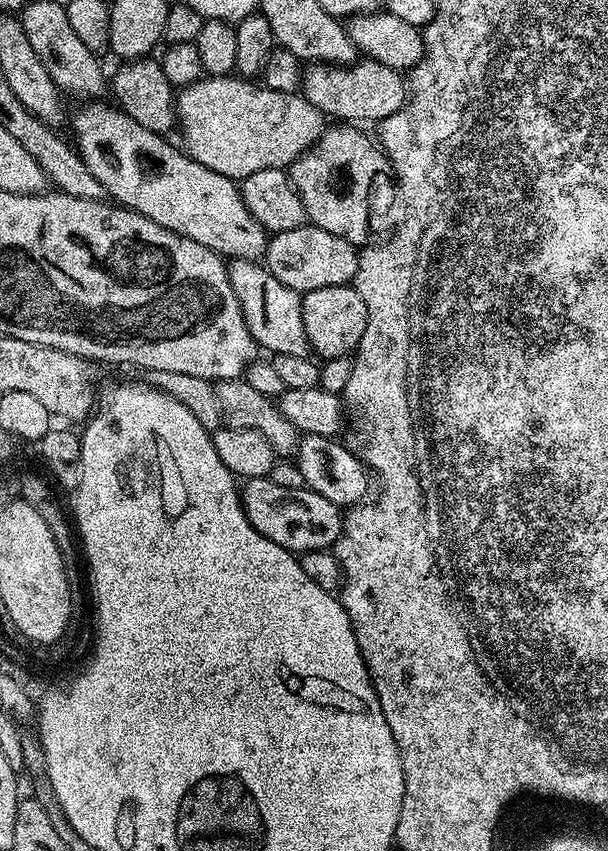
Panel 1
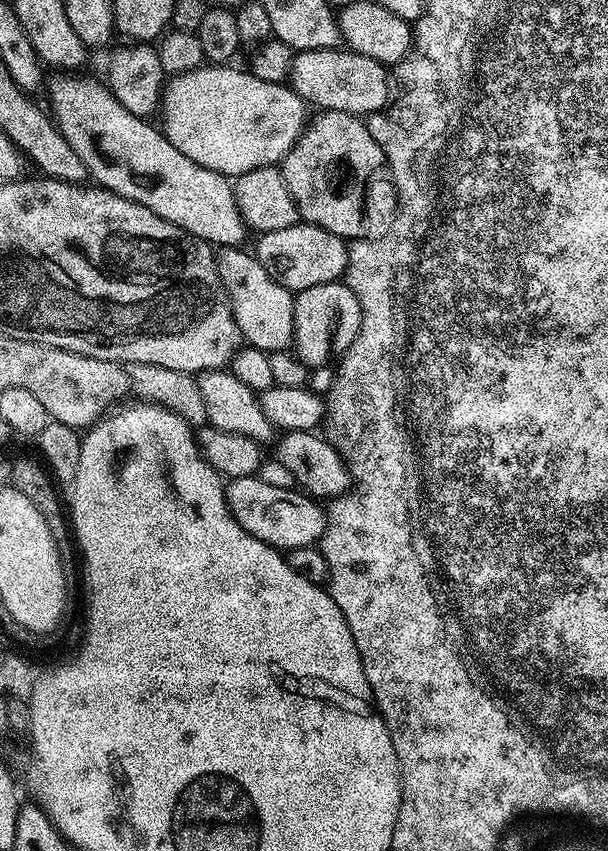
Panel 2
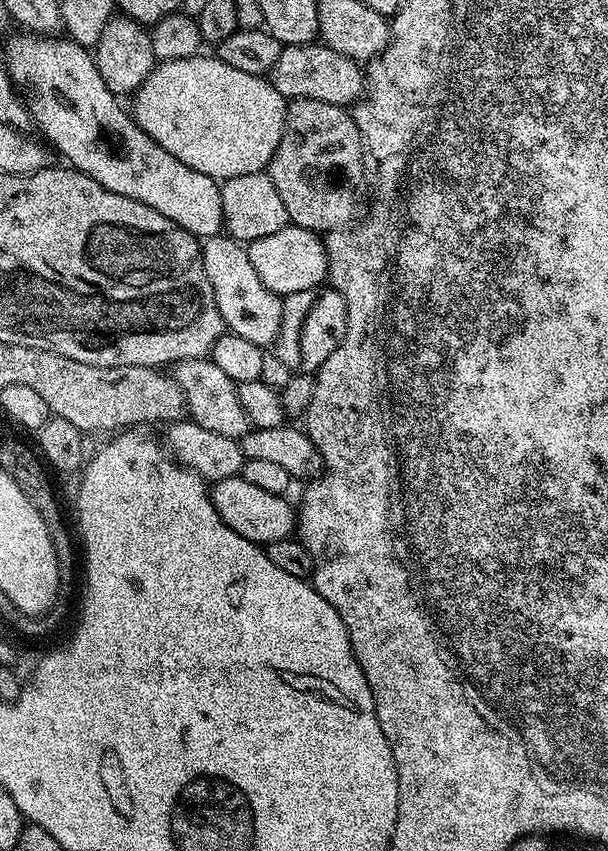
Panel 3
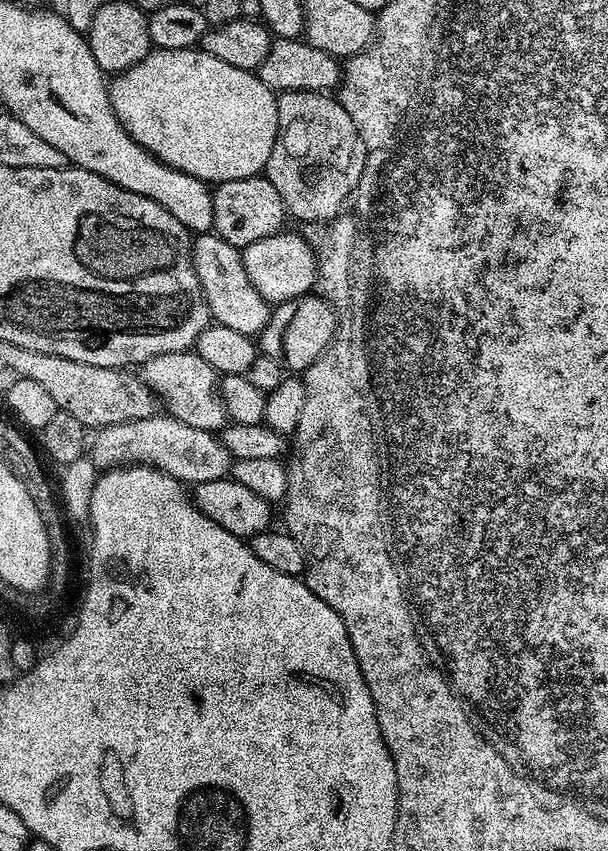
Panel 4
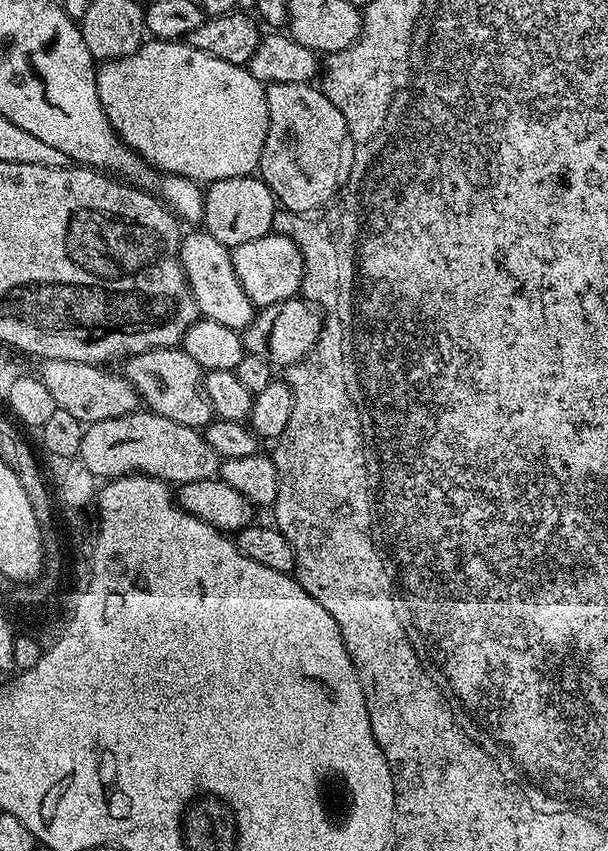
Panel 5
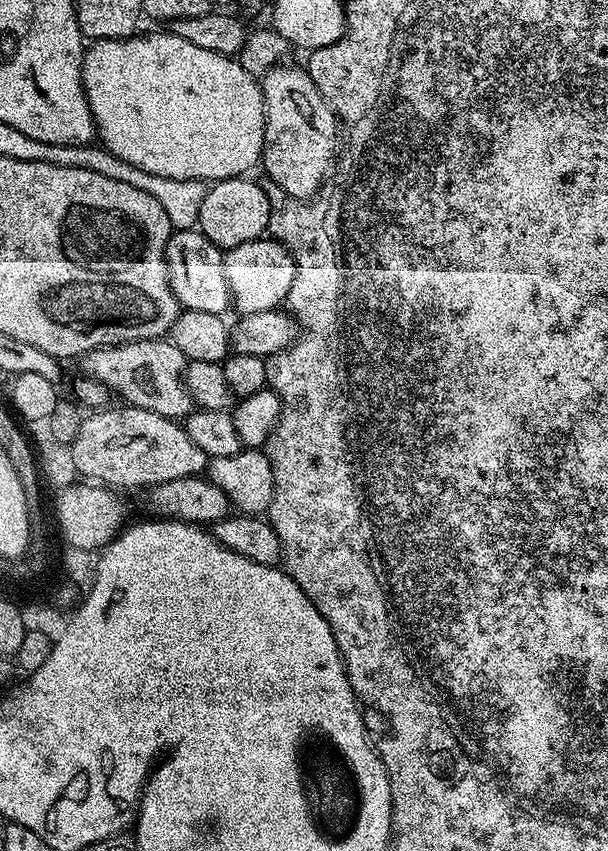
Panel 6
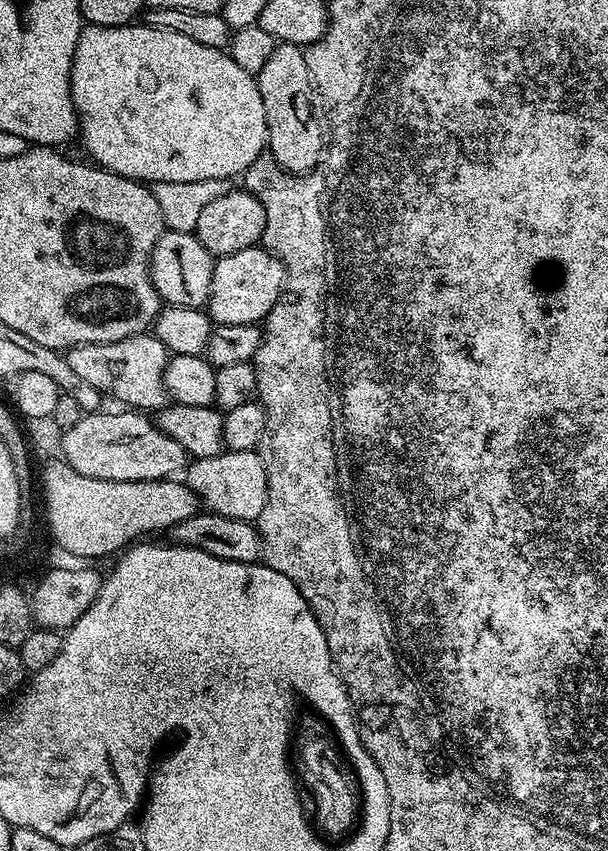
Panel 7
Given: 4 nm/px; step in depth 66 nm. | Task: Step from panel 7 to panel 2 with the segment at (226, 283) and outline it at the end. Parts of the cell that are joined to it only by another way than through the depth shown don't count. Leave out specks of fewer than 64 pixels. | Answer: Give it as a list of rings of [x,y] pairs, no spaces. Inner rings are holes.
[[[297,222],[286,226],[286,230],[263,233],[257,240],[260,241],[257,242],[256,248],[254,247],[256,261],[264,267],[266,274],[270,274],[272,280],[286,286],[288,291],[293,294],[306,290],[310,286],[325,284],[331,280],[339,281],[348,265],[348,244],[341,237],[330,234],[313,224]]]

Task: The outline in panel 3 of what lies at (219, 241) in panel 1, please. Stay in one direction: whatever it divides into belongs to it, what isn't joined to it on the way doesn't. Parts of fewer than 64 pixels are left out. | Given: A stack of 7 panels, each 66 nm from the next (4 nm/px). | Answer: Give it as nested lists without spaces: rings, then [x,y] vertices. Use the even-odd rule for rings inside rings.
[[[35,34],[19,35],[10,37],[8,45],[4,48],[3,63],[7,67],[8,76],[15,91],[20,93],[20,99],[28,107],[35,129],[41,132],[39,135],[57,153],[60,151],[68,159],[65,161],[71,167],[78,172],[85,172],[90,178],[94,178],[94,182],[106,186],[106,190],[114,190],[114,194],[134,198],[150,206],[150,210],[166,214],[170,222],[182,226],[182,230],[198,238],[221,235],[224,219],[220,184],[211,180],[206,174],[198,174],[198,170],[190,170],[186,162],[178,162],[174,154],[162,150],[162,146],[158,146],[136,125],[136,121],[126,111],[125,105],[124,108],[120,105],[123,103],[116,93],[110,90],[110,86],[106,86],[106,82],[102,82],[102,74],[98,74],[93,53],[89,49],[67,38]]]

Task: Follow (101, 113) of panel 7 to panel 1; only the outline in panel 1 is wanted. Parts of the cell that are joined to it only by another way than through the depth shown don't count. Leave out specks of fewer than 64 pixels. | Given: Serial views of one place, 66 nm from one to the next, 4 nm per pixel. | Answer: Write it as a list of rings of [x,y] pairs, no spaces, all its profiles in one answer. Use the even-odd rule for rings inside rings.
[[[205,75],[179,89],[175,97],[178,128],[179,131],[184,131],[183,147],[188,155],[202,162],[202,166],[237,182],[258,170],[287,169],[323,134],[326,127],[324,113],[319,112],[303,94],[279,92],[257,84],[251,79],[237,78],[235,75]]]

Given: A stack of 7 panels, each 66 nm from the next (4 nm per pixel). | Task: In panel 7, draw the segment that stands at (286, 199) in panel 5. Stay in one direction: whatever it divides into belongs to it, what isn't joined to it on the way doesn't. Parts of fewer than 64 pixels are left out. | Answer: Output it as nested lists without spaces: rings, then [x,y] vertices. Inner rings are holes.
[[[277,43],[262,70],[255,73],[256,85],[262,94],[262,106],[266,110],[267,151],[276,159],[279,168],[293,174],[311,173],[321,163],[326,148],[326,128],[316,117],[314,85],[304,54],[305,49],[301,45]]]

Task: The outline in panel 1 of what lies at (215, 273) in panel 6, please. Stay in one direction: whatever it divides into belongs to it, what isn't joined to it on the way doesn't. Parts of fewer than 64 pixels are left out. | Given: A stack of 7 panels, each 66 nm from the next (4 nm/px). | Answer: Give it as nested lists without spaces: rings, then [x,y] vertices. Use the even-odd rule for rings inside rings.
[[[232,260],[228,264],[228,277],[240,303],[242,318],[246,318],[250,334],[263,351],[265,348],[268,354],[309,355],[306,330],[302,326],[301,293],[290,290],[290,286],[282,286],[263,263],[254,260]]]

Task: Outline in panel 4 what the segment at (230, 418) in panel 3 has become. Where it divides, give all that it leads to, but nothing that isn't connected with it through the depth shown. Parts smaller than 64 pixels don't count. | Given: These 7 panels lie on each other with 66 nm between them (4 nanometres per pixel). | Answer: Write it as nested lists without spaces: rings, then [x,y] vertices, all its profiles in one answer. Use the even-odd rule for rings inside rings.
[[[195,350],[158,354],[142,366],[144,381],[166,407],[167,415],[186,422],[198,430],[219,433],[229,423],[230,417],[220,396],[218,373]]]

